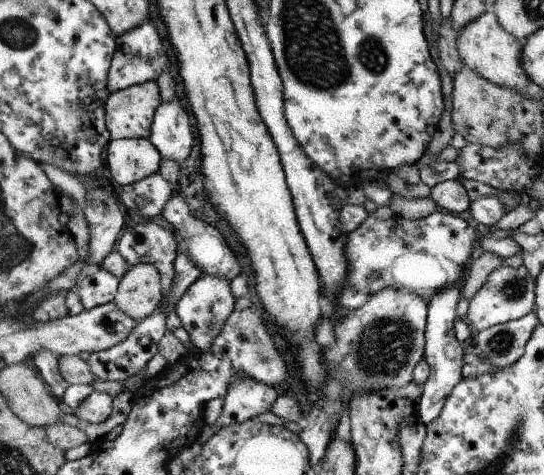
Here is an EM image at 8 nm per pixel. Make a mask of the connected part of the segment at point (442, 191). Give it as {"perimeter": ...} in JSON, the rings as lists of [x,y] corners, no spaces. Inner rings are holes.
{"perimeter":[[[459,179],[447,180],[431,188],[429,197],[437,203],[437,208],[448,213],[463,213],[470,207],[467,189]]]}

